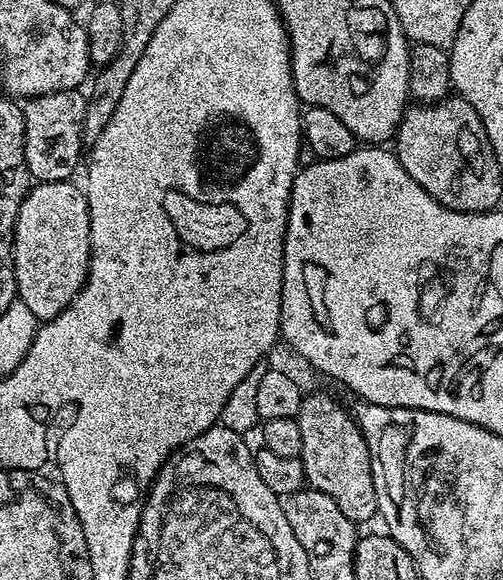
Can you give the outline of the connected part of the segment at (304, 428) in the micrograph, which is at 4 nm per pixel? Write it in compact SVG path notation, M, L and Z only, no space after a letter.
M306 393L296 420L299 424L299 432L303 436L303 452L300 459L306 483L312 489L327 492L327 496L331 496L331 500L339 504L339 509L343 512L343 516L347 516L347 520L364 524L364 522L371 521L372 518L376 519L378 517L377 497L371 476L371 452L367 448L367 440L363 440L363 432L357 426L352 413L346 407L344 410L329 394Z

